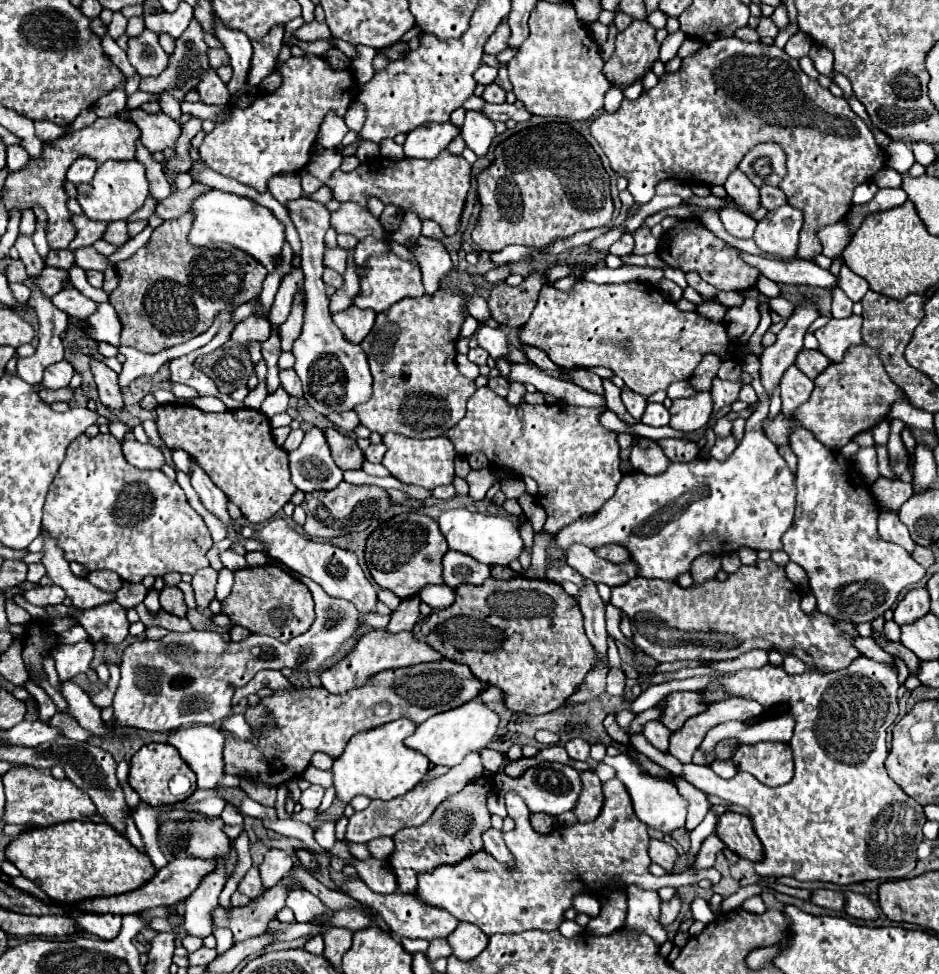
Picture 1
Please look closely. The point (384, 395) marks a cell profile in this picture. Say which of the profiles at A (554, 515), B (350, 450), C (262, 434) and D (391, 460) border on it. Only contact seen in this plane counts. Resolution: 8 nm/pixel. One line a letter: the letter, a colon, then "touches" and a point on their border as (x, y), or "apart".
A: touches (465, 413)
B: apart
C: apart
D: touches (412, 437)

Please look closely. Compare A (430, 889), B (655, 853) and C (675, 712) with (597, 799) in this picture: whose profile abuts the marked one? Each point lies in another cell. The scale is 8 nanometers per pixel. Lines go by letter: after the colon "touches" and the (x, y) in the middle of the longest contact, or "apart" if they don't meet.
A: touches (600, 807)
B: apart
C: apart

